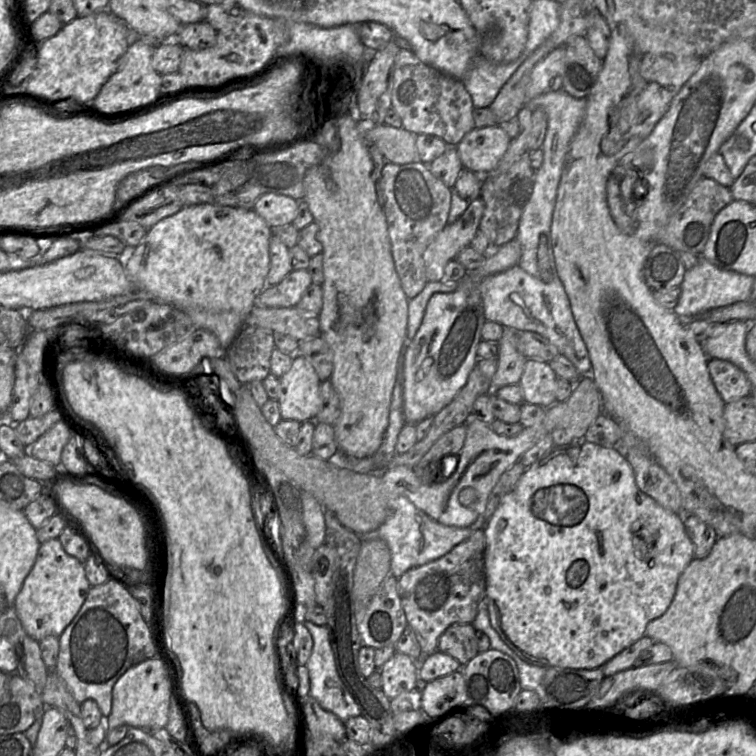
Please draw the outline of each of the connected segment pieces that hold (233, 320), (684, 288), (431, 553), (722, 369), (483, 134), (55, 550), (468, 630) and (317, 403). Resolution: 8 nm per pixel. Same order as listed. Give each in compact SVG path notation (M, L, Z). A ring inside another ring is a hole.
M215 203L185 205L175 214L163 218L147 229L145 238L133 249L132 254L127 259L126 273L133 283L134 290L132 291L144 291L157 300L181 309L191 318L197 328L203 328L212 332L219 340L222 349L226 351L239 331L246 325L246 319L256 305L258 296L267 286L266 278L270 268L269 240L271 236L271 227L253 209L221 206Z
M699 254L696 265L684 273L684 278L680 285L681 294L676 307L672 311L681 319L689 320L702 316L711 309L749 299L754 278L754 276L720 269Z
M399 496L390 501L390 514L374 536L388 545L391 553L390 574L399 579L408 570L443 557L472 534L471 527L443 525L416 508L406 497Z
M711 358L708 361L708 370L716 390L726 404L750 395L751 383L746 373L735 364Z
M500 126L474 127L457 144L456 149L464 169L489 173L499 164L510 141Z
M58 538L50 539L40 544L35 563L13 607L25 632L34 640L39 642L47 636L59 637L78 614L91 587L84 564L69 555Z
M453 624L439 637L437 651L452 656L464 666L479 653L476 632L472 624Z
M293 354L290 368L279 378L278 403L283 420L314 421L321 406L321 380L310 362Z

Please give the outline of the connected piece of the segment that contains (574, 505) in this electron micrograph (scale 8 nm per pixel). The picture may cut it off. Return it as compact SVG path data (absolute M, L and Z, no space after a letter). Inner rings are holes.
M583 438L567 445L553 445L540 460L527 467L514 490L501 499L492 517L487 521L484 532L485 596L491 625L503 642L522 660L538 666L568 669L601 667L643 637L648 623L667 611L674 598L680 575L695 558L694 545L686 532L683 520L639 490L630 463L619 450L615 447L599 446Z

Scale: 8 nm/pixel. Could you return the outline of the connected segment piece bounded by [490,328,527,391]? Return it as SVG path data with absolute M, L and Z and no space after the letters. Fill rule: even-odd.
M505 328L497 342L497 370L490 379L491 389L495 391L506 385L519 384L527 358L514 345L514 331Z

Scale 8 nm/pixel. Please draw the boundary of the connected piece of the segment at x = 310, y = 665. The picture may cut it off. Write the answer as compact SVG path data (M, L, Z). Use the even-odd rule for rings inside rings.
M303 620L304 626L313 638L313 649L306 667L310 679L310 695L326 710L334 713L340 720L361 715L361 708L342 680L336 665L335 654L330 641L327 625L316 625L308 620Z

